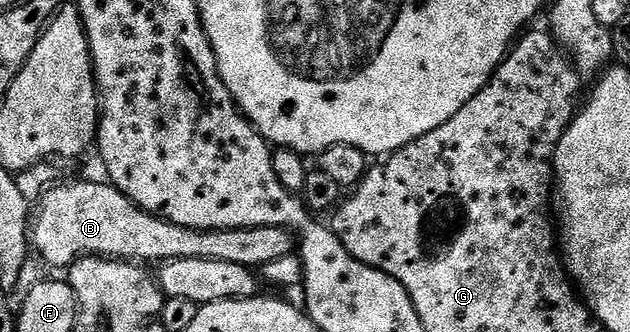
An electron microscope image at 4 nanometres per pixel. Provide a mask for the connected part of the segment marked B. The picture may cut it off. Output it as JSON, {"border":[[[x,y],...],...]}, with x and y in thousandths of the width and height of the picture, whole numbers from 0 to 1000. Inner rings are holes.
{"border":[[[170,545],[160,551],[108,551],[103,563],[84,560],[71,572],[60,602],[60,620],[48,660],[48,744],[59,756],[78,807],[106,810],[137,768],[156,768],[175,780],[214,786],[224,798],[252,798],[270,780],[325,780],[327,786],[360,786],[371,798],[390,798],[402,810],[417,810],[429,786],[465,765],[473,744],[473,720],[454,684],[410,678],[378,690],[346,690],[344,696],[310,696],[289,678],[276,678],[267,660],[252,660],[216,623],[205,599]]]}

